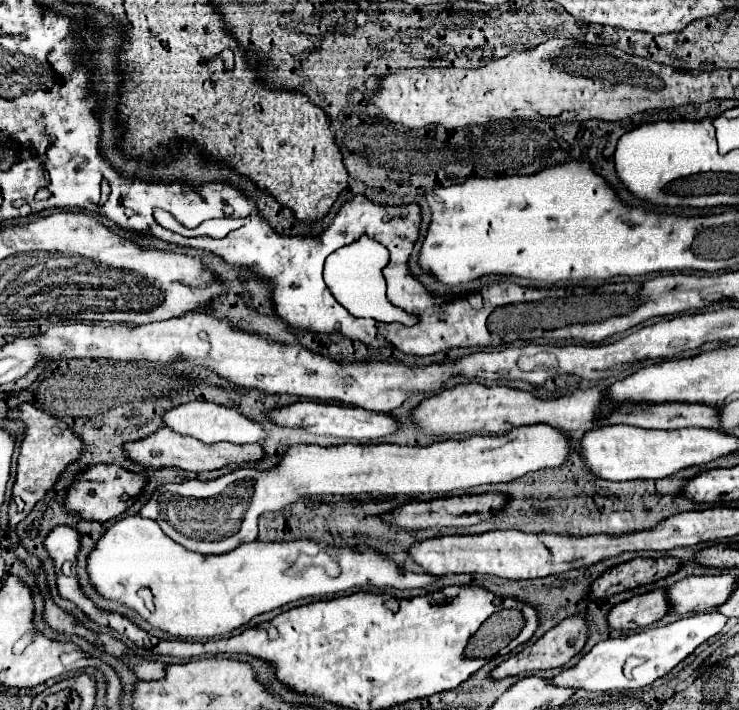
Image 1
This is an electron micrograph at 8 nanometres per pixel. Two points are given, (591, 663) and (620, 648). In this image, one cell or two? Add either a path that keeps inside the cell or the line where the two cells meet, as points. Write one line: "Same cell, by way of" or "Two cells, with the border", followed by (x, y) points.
Same cell, by way of (605, 657)

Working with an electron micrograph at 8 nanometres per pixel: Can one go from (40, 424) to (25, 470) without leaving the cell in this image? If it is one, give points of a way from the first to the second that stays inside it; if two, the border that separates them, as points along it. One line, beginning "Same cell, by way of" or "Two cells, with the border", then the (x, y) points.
Same cell, by way of (44, 450)

